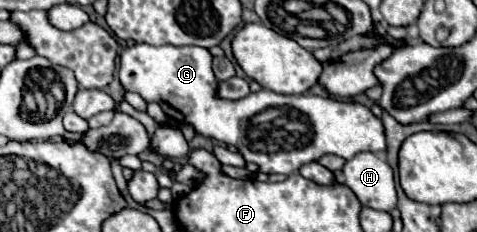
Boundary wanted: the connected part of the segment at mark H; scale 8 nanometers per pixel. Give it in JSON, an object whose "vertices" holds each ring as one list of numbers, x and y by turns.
{"vertices":[[369,151,357,153,345,163,343,179,363,207,391,211,397,205,393,169,383,155]]}

